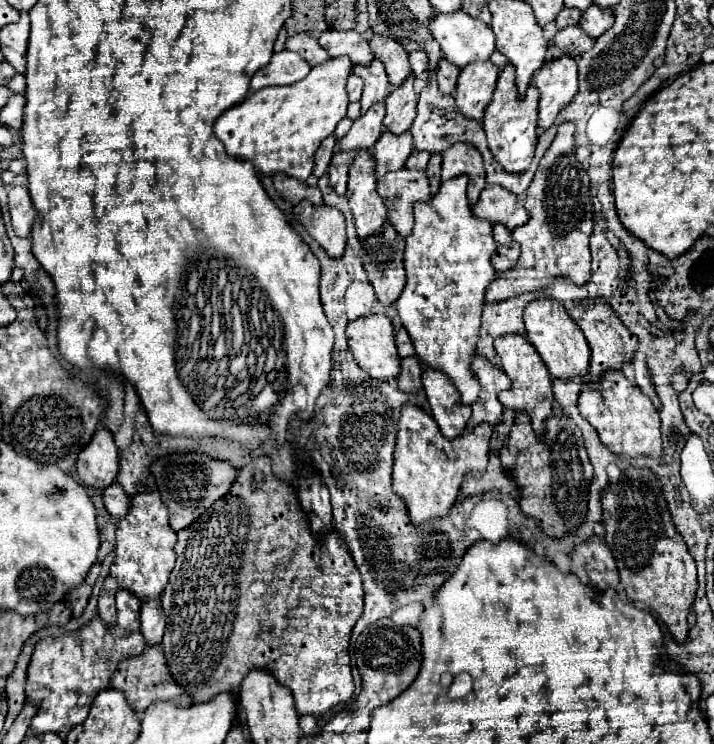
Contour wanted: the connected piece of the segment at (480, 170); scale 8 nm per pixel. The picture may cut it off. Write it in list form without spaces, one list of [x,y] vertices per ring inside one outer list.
[[[453,144],[443,152],[443,168],[441,168],[441,182],[451,180],[453,176],[465,174],[469,178],[467,184],[467,200],[473,206],[485,188],[485,168],[481,154],[469,144]]]

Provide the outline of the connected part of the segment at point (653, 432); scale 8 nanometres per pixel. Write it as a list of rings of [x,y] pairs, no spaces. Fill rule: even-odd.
[[[607,372],[601,382],[595,386],[583,386],[579,394],[579,412],[581,416],[597,430],[599,440],[619,458],[637,458],[649,456],[653,460],[663,458],[661,432],[659,432],[659,414],[651,400],[631,384],[621,372]]]

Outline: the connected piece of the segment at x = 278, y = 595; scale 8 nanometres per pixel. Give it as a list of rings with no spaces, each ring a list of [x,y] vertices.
[[[257,458],[251,464],[247,464],[237,480],[233,482],[231,490],[227,496],[219,498],[207,512],[205,516],[199,516],[199,520],[195,520],[195,524],[183,528],[177,532],[179,540],[175,544],[175,552],[177,552],[177,562],[175,568],[171,570],[171,578],[169,584],[165,586],[163,594],[161,594],[161,608],[163,614],[167,616],[167,628],[165,628],[165,636],[163,636],[163,654],[167,660],[167,668],[173,676],[173,680],[191,696],[193,702],[207,702],[213,696],[221,694],[221,692],[229,692],[229,694],[237,694],[239,686],[243,682],[243,678],[259,668],[259,670],[269,670],[273,674],[273,678],[289,688],[293,692],[293,700],[295,700],[295,710],[297,716],[323,716],[325,712],[329,712],[333,706],[337,706],[343,700],[349,700],[353,696],[353,676],[351,676],[351,660],[349,660],[349,636],[351,630],[355,626],[355,622],[359,620],[361,612],[363,612],[363,584],[361,584],[361,576],[355,568],[355,562],[351,560],[351,554],[347,550],[347,544],[335,534],[329,532],[323,538],[313,538],[307,526],[307,518],[299,506],[297,500],[297,492],[293,486],[277,480],[271,472],[271,460],[269,458]]]

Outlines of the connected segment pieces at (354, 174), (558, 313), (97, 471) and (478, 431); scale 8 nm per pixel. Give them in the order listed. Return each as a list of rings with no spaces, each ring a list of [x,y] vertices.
[[[359,150],[357,158],[349,168],[349,184],[345,198],[355,220],[359,240],[369,238],[371,234],[383,228],[387,216],[383,200],[375,192],[375,160],[365,150]]]
[[[549,298],[535,300],[525,308],[523,318],[525,318],[525,330],[527,330],[529,342],[535,346],[537,354],[541,356],[549,374],[555,380],[575,380],[577,384],[583,384],[589,380],[591,352],[587,348],[587,340],[583,332],[577,328],[577,324],[567,316],[563,304]]]
[[[99,428],[91,442],[79,452],[77,474],[81,484],[103,492],[115,480],[119,470],[119,450],[113,442],[113,434]]]
[[[413,404],[403,406],[401,418],[399,418],[397,444],[395,444],[395,460],[393,460],[393,492],[405,502],[411,524],[419,526],[427,520],[445,516],[451,510],[465,476],[477,478],[479,474],[485,472],[487,458],[489,458],[489,438],[491,438],[491,426],[479,424],[479,426],[475,426],[475,430],[465,432],[463,436],[459,436],[455,440],[447,440],[439,432],[437,422],[427,412],[423,412],[419,406],[413,406]]]

